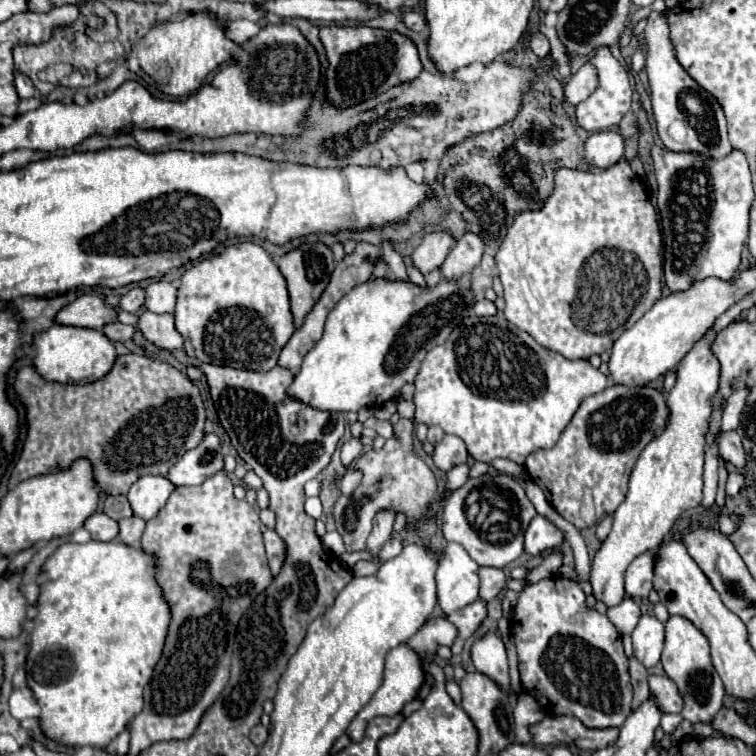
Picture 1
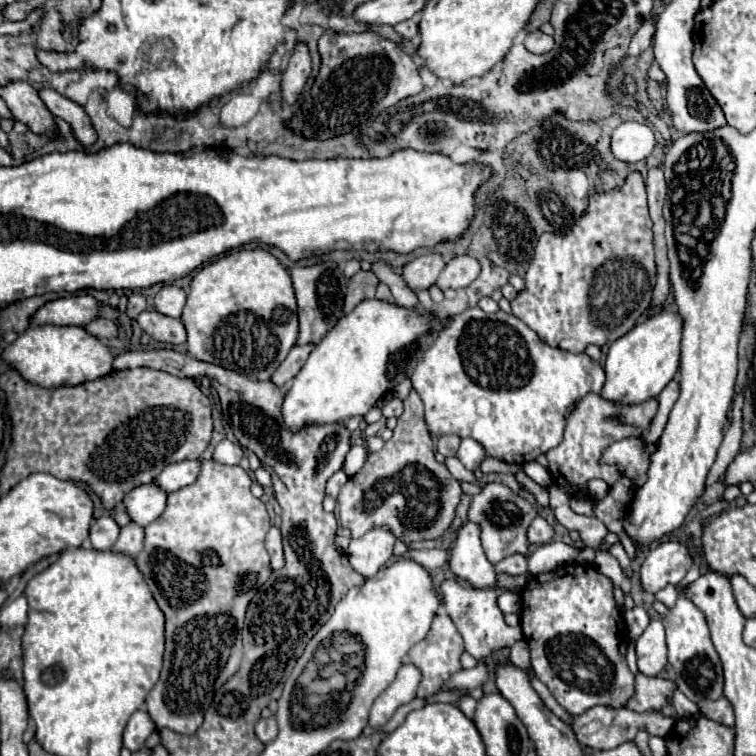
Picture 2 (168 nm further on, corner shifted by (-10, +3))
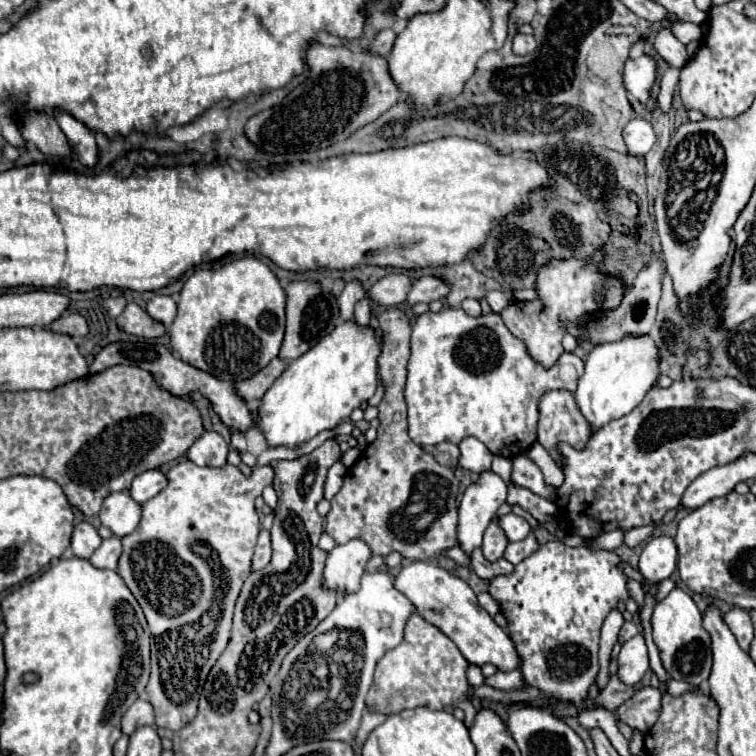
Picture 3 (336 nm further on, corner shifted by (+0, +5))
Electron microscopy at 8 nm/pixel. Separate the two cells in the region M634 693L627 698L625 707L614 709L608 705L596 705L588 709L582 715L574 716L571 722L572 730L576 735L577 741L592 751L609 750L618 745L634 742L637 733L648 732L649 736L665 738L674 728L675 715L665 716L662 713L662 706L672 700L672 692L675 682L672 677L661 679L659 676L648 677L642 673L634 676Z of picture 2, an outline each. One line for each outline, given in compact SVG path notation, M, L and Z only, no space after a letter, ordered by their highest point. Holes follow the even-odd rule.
M642 673L634 676L634 693L627 698L625 707L638 713L661 710L666 702L672 700L675 682L672 677L661 679L659 676L648 677Z
M596 705L588 709L585 713L582 713L582 715L574 716L571 727L576 735L577 741L583 747L587 747L592 751L602 751L614 749L618 745L623 745L627 742L634 742L639 732L648 732L649 736L655 735L665 738L674 728L674 717L675 715L665 716L661 710L638 713L627 707L614 709L608 705Z

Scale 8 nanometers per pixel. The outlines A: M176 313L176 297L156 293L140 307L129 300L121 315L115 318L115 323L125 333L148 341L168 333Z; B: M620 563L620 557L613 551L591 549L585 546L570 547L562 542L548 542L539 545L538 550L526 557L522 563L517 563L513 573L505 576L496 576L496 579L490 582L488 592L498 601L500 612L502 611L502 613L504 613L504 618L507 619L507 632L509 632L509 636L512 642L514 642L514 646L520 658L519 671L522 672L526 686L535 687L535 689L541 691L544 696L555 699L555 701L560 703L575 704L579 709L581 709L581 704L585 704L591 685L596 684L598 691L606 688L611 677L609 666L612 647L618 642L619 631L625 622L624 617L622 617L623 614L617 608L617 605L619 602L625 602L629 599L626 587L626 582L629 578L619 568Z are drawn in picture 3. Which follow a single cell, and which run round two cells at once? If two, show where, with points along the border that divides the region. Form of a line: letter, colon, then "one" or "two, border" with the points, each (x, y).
A: two, border (143, 305), (144, 309), (167, 331)
B: two, border (616, 608), (607, 613), (600, 627), (596, 683)

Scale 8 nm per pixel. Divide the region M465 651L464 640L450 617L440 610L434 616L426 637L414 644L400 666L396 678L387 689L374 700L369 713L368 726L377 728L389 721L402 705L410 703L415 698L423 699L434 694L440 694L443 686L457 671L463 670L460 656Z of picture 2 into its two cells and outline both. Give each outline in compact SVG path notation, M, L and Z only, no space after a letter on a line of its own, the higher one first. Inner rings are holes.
M438 611L434 616L426 637L424 637L422 641L419 641L418 644L414 644L414 646L408 650L405 658L405 662L409 662L415 667L418 667L419 673L421 674L417 698L424 700L424 698L430 697L431 695L440 694L443 686L450 680L452 675L455 675L457 671L463 670L460 664L460 656L463 655L464 651L464 640L462 640L456 625L454 625L444 611Z
M404 662L392 684L374 700L369 713L368 726L377 728L384 725L402 705L417 698L420 678L418 667Z

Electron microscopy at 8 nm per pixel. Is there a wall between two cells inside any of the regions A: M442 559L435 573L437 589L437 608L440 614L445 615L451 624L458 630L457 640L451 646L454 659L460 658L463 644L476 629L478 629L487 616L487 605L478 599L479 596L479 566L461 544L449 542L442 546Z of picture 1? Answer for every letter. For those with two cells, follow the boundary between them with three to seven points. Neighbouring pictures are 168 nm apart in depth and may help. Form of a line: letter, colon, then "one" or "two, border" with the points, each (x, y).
A: two, border (477, 599), (461, 607), (445, 616)

